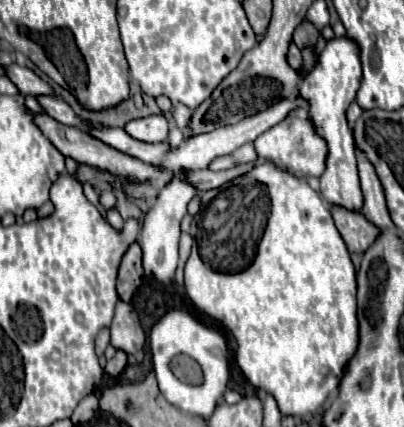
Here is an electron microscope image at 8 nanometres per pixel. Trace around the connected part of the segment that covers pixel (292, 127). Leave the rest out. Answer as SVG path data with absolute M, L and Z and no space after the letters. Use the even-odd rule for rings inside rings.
M286 118L274 128L266 130L262 136L258 136L258 140L254 140L254 148L258 158L286 166L302 178L320 178L326 168L326 144L322 144L322 138L314 136L314 128L300 118Z

